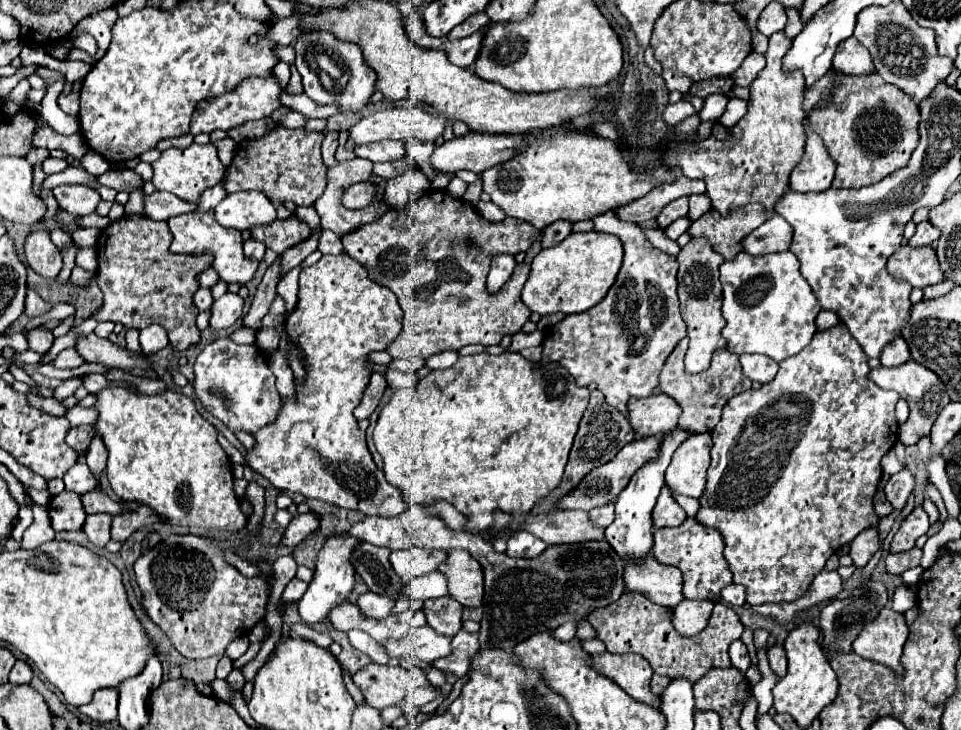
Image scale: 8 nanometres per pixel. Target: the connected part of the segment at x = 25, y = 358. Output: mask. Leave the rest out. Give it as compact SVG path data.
M26 350L22 353L15 353L13 357L9 360L10 362L20 361L21 363L26 364L35 364L39 363L42 360L42 355L39 355L36 352L31 350Z

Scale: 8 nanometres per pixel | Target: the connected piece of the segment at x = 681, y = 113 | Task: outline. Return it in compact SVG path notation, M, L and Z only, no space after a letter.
M677 102L677 104L669 104L663 112L663 120L667 126L675 126L679 124L681 120L689 118L695 114L695 108L689 104L689 102Z

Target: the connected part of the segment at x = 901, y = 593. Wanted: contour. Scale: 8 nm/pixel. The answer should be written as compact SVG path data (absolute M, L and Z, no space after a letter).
M899 584L893 592L893 600L891 600L891 610L905 614L909 608L915 606L915 596L911 596L911 590L905 584Z

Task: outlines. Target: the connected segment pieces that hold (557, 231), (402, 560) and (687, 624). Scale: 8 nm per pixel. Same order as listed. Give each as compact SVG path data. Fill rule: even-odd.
M557 220L553 224L549 224L549 228L543 230L543 248L551 248L551 246L557 246L559 242L563 242L569 234L571 234L571 226L573 222L569 224L569 220Z
M393 550L389 556L389 562L393 570L409 584L413 578L435 572L441 564L445 564L447 552L445 550Z
M681 600L673 608L673 626L681 636L695 636L709 622L714 603L709 600Z

